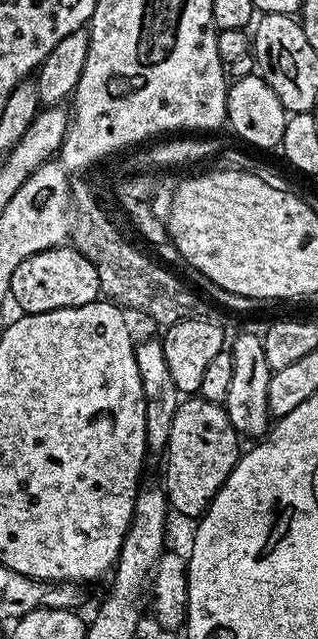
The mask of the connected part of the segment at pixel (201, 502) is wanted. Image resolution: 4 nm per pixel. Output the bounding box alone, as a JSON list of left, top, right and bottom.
[164,395,240,518]

